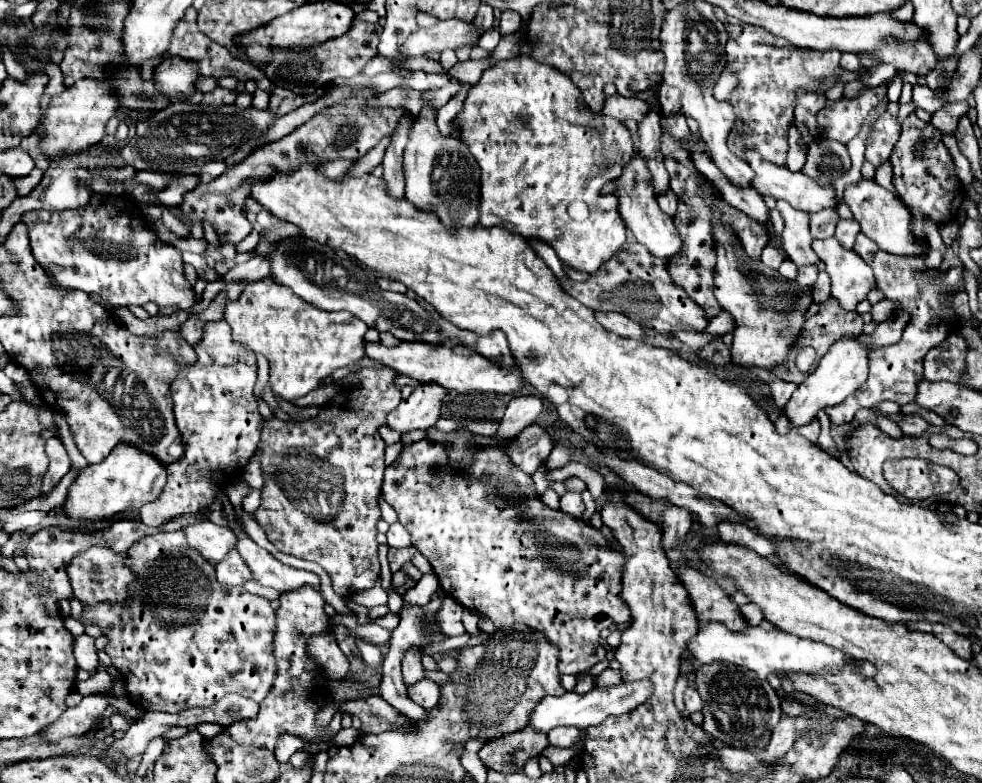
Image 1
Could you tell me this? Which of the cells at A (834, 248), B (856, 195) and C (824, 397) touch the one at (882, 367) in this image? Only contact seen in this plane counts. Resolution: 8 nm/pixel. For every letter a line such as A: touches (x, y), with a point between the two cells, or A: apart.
A: touches (867, 265)
B: touches (889, 252)
C: touches (858, 387)

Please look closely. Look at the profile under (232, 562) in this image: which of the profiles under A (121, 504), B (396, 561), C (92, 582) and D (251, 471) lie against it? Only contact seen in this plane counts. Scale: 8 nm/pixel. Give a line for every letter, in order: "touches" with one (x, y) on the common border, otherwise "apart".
A: apart
B: apart
C: apart
D: apart

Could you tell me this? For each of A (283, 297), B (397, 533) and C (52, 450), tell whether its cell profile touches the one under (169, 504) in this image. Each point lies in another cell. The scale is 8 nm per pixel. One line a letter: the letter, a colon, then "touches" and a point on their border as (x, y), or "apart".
A: touches (236, 339)
B: apart
C: apart

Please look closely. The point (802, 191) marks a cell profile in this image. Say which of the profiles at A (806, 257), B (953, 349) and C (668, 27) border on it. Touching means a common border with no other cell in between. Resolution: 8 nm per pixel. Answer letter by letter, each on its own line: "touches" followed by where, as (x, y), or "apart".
A: touches (792, 207)
B: apart
C: touches (753, 171)

